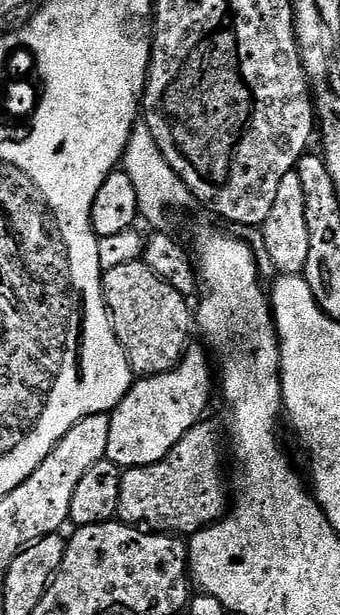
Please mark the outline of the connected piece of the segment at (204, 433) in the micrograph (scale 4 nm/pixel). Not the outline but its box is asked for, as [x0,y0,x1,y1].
[115,424,226,536]

